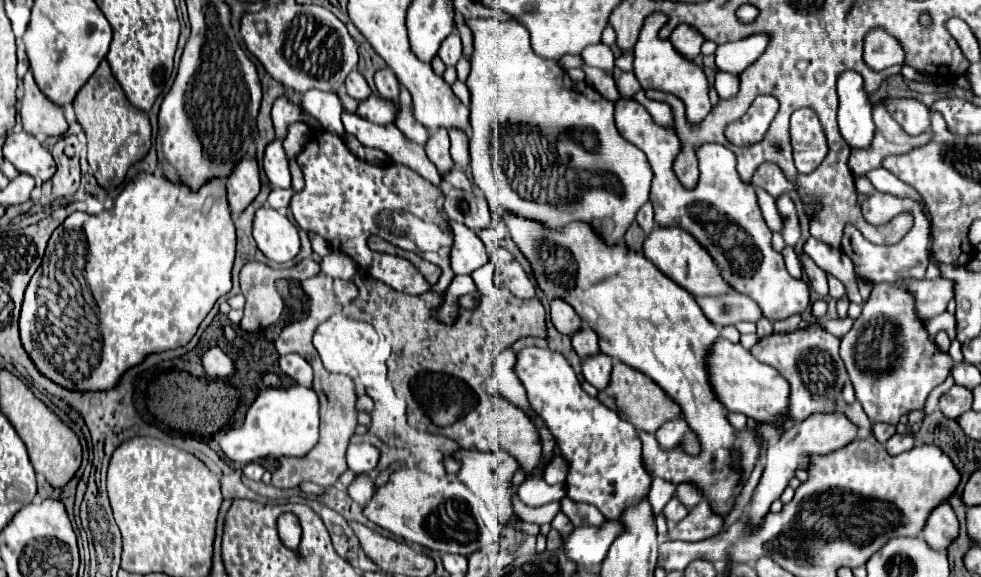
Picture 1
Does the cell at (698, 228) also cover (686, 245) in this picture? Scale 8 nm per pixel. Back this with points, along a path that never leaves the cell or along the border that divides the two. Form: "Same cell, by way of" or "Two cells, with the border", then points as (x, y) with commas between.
Two cells, with the border (656, 225), (663, 228), (682, 228), (693, 236), (707, 250), (709, 256), (713, 257), (713, 262), (717, 265), (723, 280), (727, 282)

